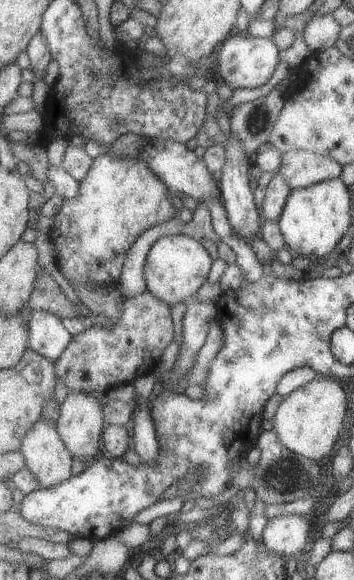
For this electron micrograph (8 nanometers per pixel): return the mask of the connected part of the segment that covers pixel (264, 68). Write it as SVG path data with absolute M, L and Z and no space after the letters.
M235 32L219 50L219 66L216 72L219 73L220 79L223 79L233 90L260 88L260 86L266 86L274 78L282 62L282 51L273 38L258 37L250 33L242 36L239 32Z

